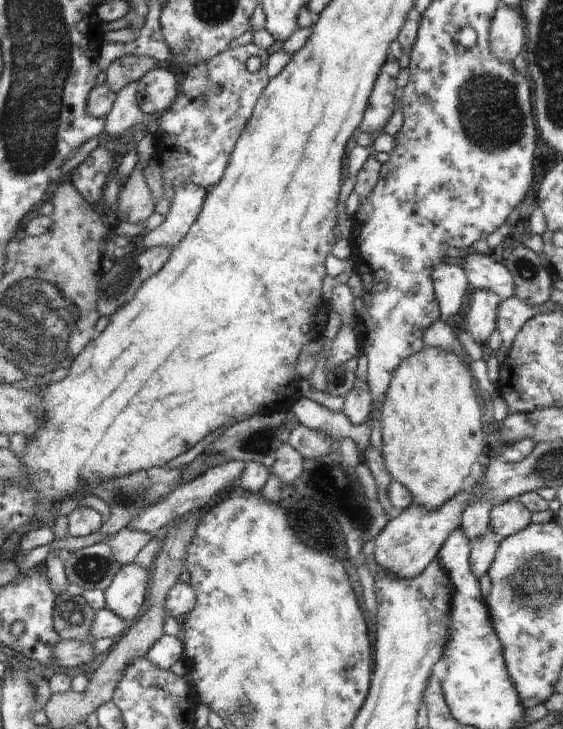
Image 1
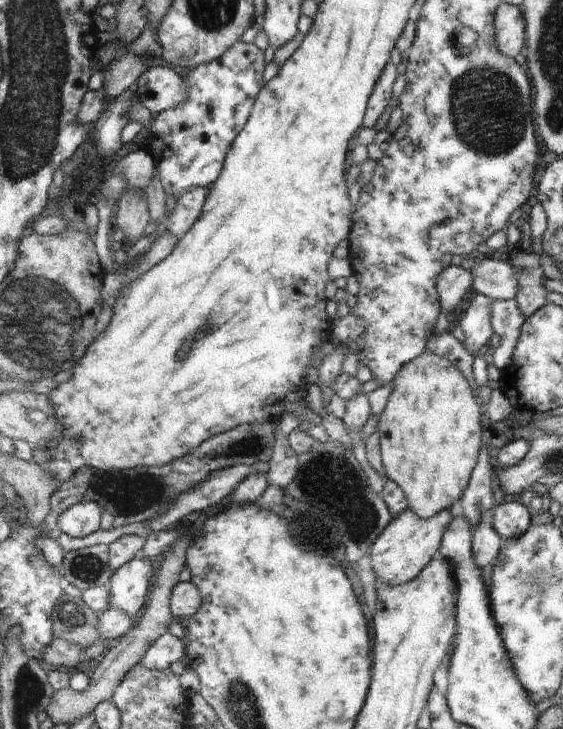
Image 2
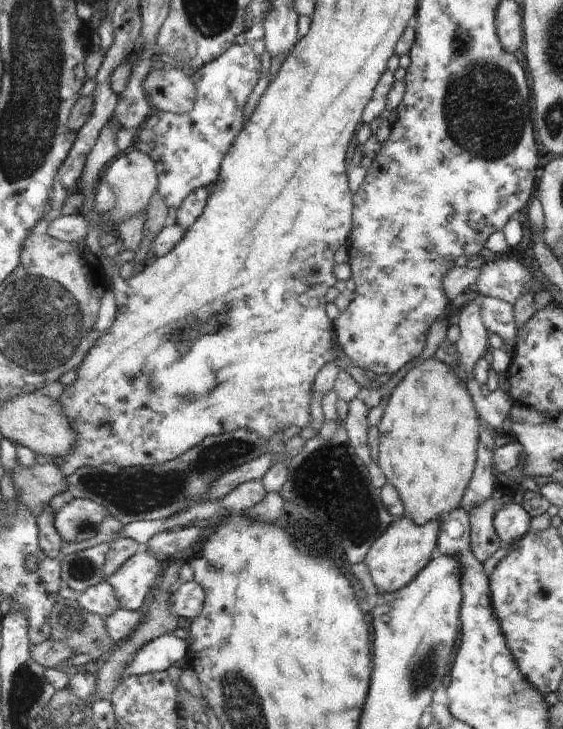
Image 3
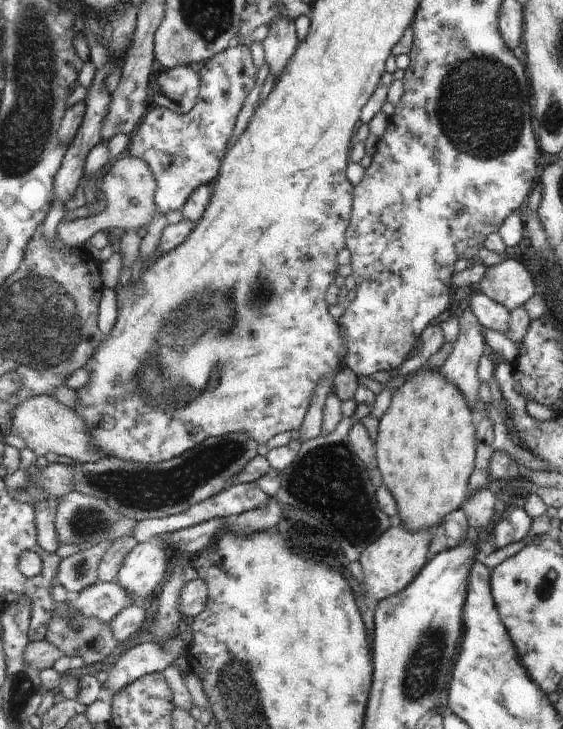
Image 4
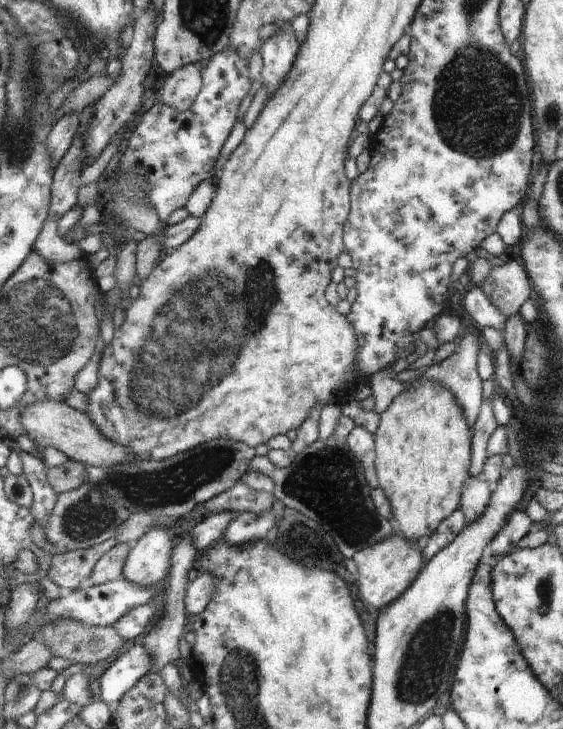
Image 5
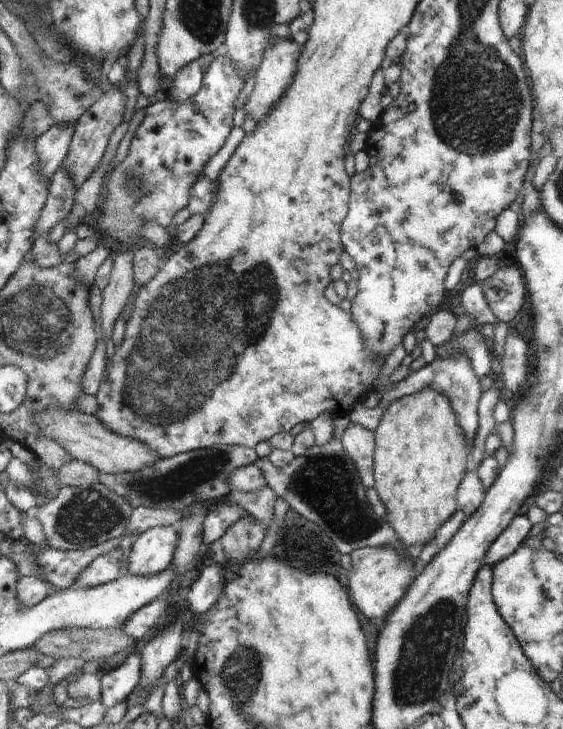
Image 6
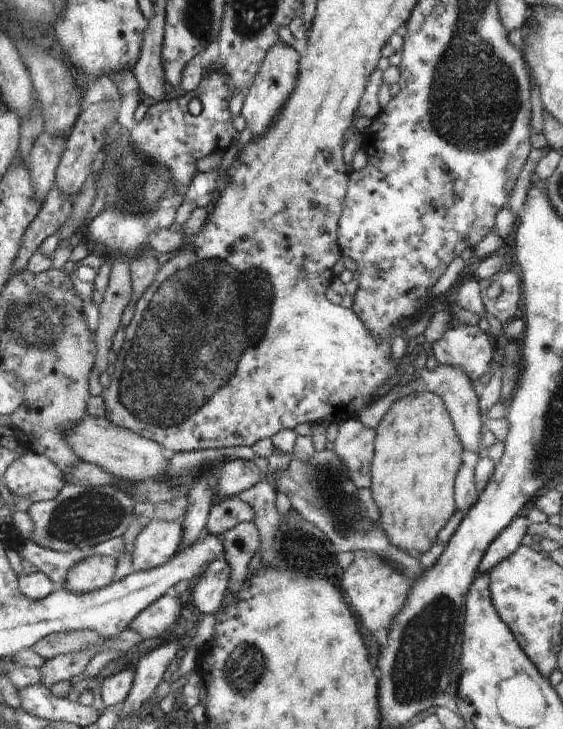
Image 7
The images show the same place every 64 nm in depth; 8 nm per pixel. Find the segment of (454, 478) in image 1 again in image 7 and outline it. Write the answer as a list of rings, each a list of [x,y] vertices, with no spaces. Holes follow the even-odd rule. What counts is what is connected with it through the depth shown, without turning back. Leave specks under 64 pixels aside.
[[[425,390],[395,398],[375,430],[369,489],[380,512],[380,528],[392,546],[406,554],[424,554],[457,510],[454,478],[463,464],[462,444],[442,398]]]

